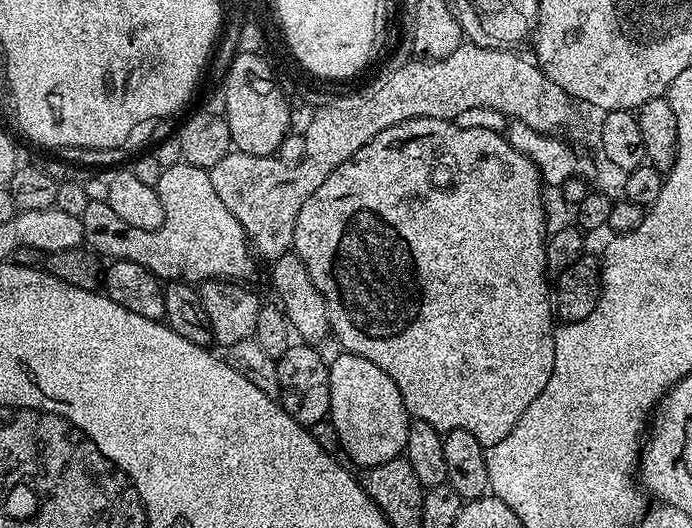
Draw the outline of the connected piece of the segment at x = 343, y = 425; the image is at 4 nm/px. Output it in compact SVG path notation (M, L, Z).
M341 351L340 356L331 357L328 365L330 374L330 406L328 411L334 430L340 439L340 448L354 463L357 469L382 466L382 462L397 459L403 453L408 437L410 417L398 394L398 386L390 382L390 374L385 374L358 358L358 354Z

